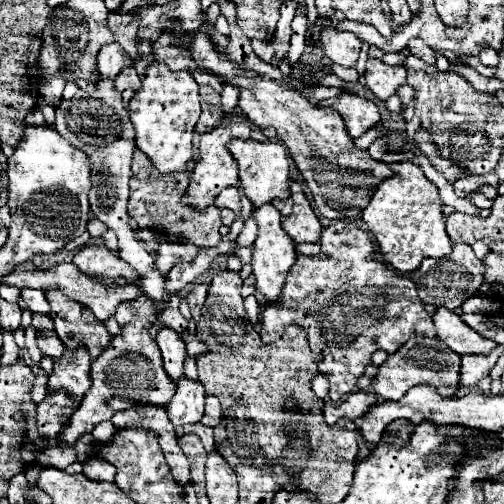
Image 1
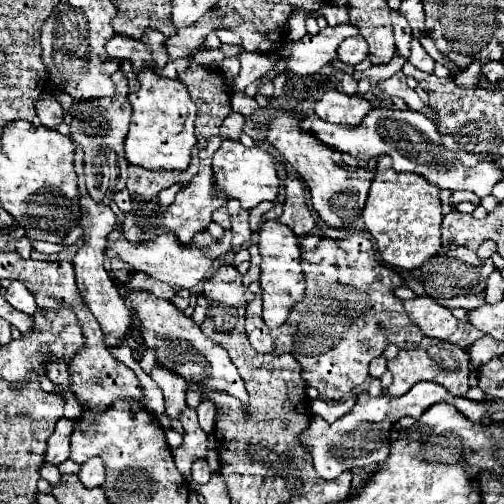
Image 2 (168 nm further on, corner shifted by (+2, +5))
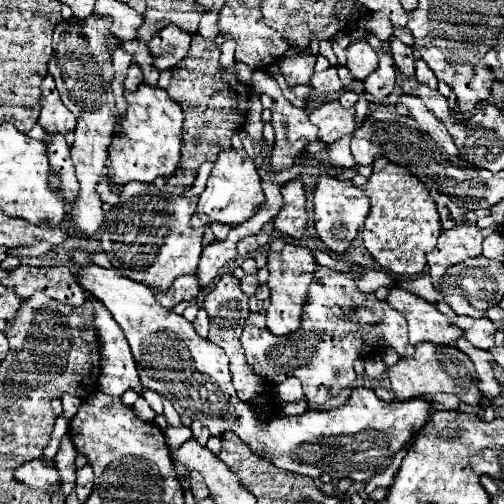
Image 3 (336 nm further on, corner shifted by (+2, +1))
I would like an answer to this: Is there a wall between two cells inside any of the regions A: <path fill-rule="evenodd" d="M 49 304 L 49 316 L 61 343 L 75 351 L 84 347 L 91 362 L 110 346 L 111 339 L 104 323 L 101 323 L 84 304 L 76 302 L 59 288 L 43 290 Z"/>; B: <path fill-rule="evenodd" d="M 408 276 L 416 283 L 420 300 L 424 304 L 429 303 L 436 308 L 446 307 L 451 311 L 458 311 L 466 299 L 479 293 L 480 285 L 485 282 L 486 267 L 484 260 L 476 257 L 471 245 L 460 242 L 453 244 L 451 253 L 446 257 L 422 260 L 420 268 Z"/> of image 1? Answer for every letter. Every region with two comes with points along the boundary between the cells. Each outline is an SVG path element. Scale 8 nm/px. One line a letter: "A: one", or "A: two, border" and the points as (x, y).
A: one
B: one

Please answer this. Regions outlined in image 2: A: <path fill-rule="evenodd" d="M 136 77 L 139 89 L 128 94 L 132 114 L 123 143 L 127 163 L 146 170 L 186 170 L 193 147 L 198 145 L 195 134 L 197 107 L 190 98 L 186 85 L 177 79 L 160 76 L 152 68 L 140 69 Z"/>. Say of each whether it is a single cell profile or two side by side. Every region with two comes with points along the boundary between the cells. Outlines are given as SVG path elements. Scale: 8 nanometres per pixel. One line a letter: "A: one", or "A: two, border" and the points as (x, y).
A: one

